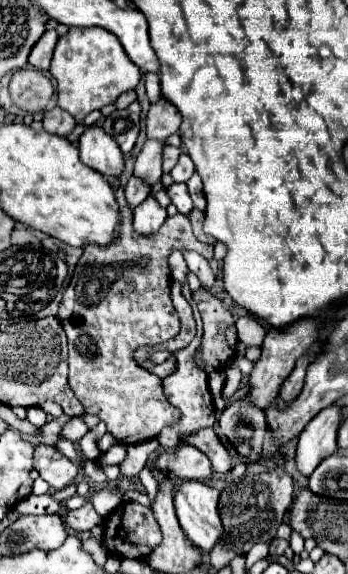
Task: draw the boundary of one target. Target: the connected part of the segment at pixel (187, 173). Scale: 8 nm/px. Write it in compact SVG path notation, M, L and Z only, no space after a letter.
M183 153L183 155L179 157L179 161L177 161L177 165L173 167L171 175L173 175L173 179L175 179L177 183L185 183L185 181L189 181L189 177L191 177L193 173L195 173L193 161L189 159L187 153Z

